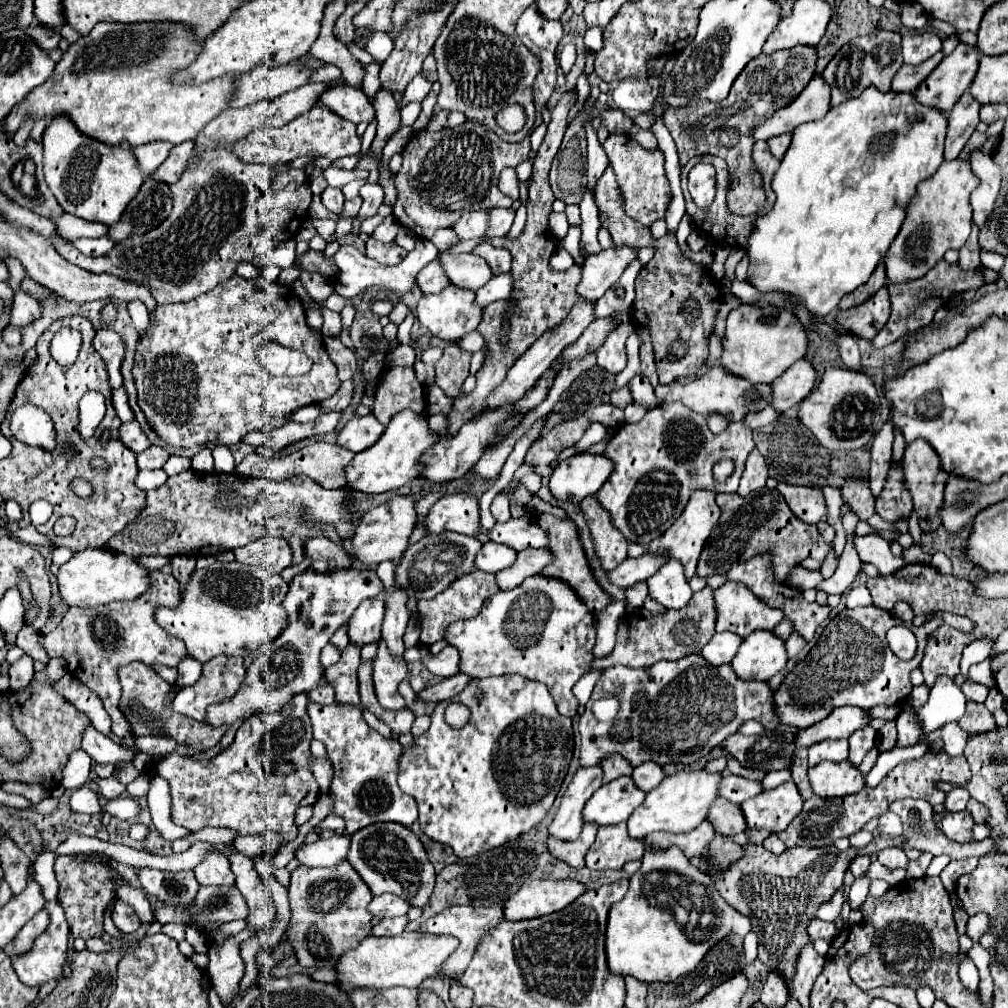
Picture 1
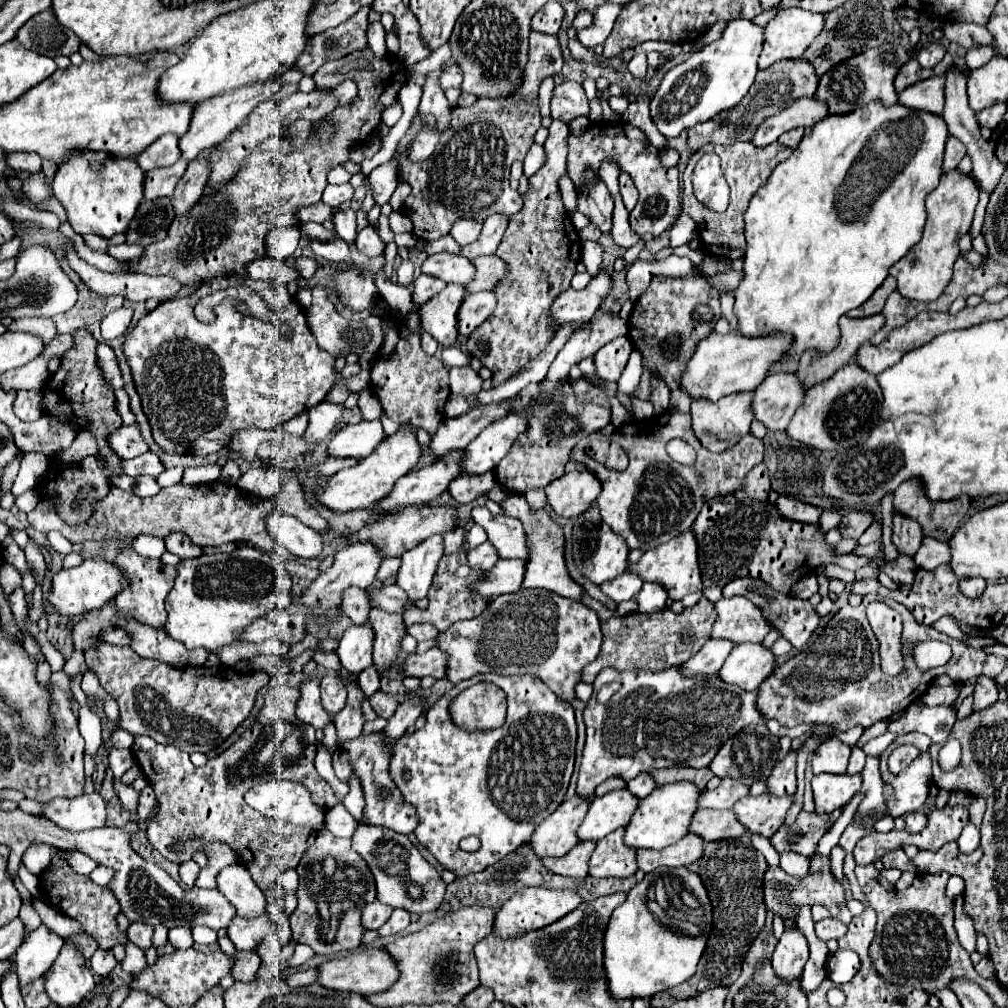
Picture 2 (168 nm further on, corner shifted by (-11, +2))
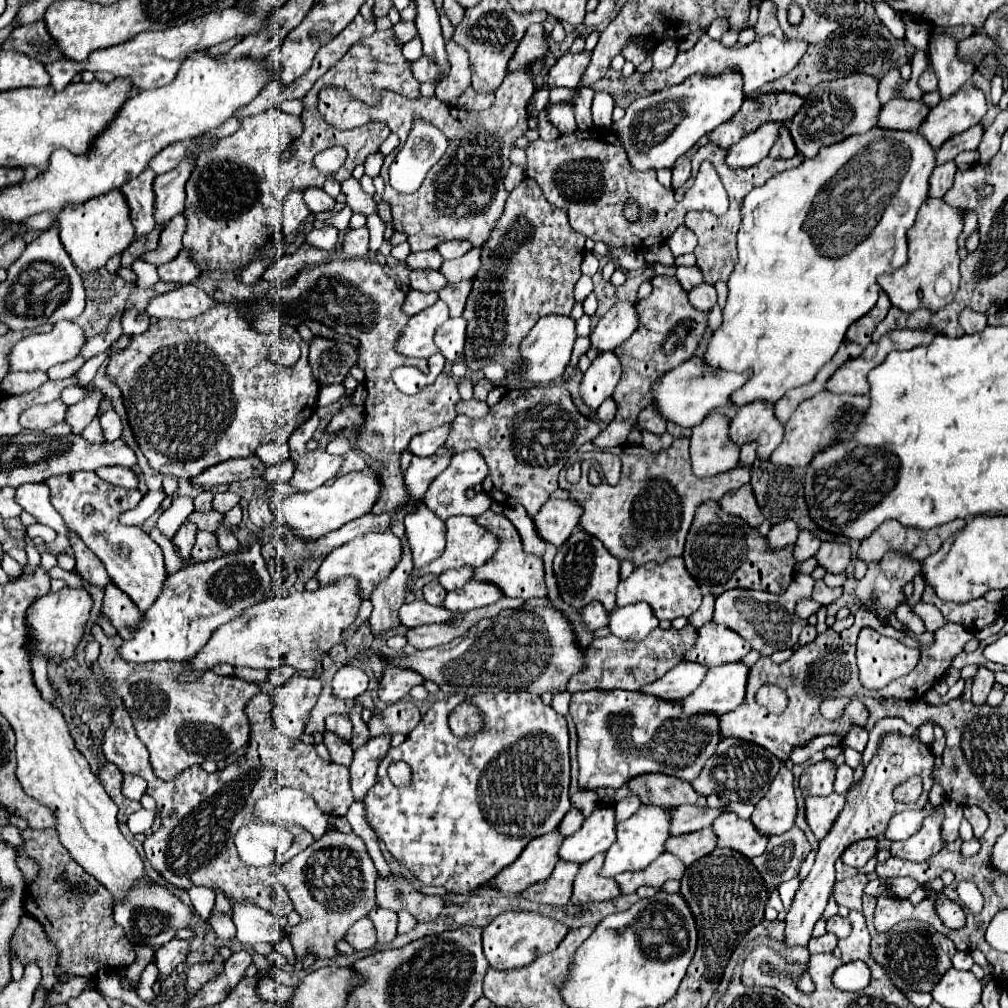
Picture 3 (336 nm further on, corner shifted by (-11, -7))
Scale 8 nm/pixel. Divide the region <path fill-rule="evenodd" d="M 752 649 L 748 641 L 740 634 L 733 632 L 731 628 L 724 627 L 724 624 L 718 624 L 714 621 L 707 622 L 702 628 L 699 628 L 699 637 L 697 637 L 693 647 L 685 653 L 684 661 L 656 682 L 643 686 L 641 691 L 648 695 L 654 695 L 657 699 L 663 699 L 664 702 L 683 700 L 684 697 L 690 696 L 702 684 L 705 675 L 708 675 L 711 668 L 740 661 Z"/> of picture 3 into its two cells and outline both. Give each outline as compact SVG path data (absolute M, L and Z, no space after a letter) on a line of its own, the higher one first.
M707 622L699 628L699 637L685 653L684 661L705 664L710 669L742 660L753 648L740 634L724 624Z
M682 661L656 682L643 686L641 691L664 702L683 700L702 684L709 670L705 664Z

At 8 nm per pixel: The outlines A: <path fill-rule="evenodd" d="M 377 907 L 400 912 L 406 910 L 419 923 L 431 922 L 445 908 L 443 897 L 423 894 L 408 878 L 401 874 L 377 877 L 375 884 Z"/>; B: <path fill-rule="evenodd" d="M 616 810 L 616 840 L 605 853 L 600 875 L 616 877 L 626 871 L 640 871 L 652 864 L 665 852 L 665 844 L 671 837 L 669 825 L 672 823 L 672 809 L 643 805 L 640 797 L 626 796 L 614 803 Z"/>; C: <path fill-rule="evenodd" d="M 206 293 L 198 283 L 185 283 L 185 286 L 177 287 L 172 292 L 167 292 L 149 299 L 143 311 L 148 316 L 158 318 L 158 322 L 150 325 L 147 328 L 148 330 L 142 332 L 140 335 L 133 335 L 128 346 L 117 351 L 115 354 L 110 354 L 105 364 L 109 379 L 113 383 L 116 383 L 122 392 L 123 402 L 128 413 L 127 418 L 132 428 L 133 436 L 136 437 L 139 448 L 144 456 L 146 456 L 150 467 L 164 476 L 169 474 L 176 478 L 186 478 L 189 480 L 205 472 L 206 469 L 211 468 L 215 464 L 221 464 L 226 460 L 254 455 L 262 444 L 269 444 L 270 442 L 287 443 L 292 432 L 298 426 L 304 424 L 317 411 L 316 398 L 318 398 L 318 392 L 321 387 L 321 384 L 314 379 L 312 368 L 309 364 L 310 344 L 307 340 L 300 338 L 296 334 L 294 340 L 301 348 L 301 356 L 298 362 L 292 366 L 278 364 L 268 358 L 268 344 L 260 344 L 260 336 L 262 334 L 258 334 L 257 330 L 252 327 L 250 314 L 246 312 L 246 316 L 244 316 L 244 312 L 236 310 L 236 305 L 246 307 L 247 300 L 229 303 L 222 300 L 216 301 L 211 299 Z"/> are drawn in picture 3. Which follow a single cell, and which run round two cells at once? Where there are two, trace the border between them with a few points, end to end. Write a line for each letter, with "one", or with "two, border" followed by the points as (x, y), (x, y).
A: one
B: two, border (642, 804), (632, 815), (617, 823)
C: two, border (218, 301), (201, 314), (187, 319), (169, 317), (159, 319)

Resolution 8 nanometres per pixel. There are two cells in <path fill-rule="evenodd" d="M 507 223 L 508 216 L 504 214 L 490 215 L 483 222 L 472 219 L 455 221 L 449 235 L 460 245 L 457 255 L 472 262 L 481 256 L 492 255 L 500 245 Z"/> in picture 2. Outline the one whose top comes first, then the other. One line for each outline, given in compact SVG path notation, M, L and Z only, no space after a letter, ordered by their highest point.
M504 214L490 215L483 221L480 235L475 243L461 247L457 255L472 262L481 256L492 255L500 245L507 223L508 216Z
M460 219L455 221L452 230L449 231L449 235L461 248L470 243L475 243L480 235L482 225L483 222L478 220Z

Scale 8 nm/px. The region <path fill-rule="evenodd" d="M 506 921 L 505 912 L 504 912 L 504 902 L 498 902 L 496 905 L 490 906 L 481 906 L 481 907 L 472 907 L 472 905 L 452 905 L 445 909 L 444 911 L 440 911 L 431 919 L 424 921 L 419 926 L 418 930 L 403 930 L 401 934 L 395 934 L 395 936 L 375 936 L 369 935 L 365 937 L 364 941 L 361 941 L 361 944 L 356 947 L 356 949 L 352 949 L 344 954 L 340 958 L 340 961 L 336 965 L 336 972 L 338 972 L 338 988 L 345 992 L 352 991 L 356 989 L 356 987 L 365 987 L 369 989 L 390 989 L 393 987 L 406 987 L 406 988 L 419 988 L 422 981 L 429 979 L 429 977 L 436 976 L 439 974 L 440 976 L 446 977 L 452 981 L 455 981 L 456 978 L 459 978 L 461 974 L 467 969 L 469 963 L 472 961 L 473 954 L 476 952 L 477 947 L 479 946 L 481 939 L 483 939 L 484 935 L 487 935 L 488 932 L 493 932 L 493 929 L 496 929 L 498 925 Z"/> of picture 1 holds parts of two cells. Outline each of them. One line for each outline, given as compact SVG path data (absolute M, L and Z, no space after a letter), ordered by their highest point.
M498 902L496 905L481 907L472 907L472 905L467 904L452 905L452 907L449 907L444 911L440 911L440 913L431 917L431 919L421 923L418 930L437 935L445 934L457 937L459 942L457 950L450 955L448 961L443 965L439 972L440 976L455 981L455 979L459 978L465 969L467 969L467 966L469 966L469 963L472 961L473 954L476 952L476 949L484 935L487 935L488 932L493 932L493 929L496 929L498 925L503 923L503 921L506 921L504 902Z
M403 930L395 936L365 937L361 944L344 954L336 965L338 988L345 992L356 987L390 989L393 987L419 988L422 981L439 974L459 942L453 935L437 935L419 930Z

